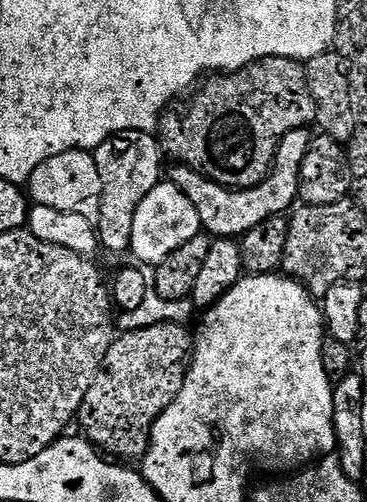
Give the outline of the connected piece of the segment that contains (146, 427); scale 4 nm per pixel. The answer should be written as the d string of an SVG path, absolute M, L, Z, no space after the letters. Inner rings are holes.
M160 321L157 325L121 332L113 340L78 414L78 425L84 428L83 436L93 446L128 463L135 457L136 460L143 458L152 443L154 423L162 411L174 403L178 391L182 391L188 366L192 363L194 337L188 331L172 321Z

